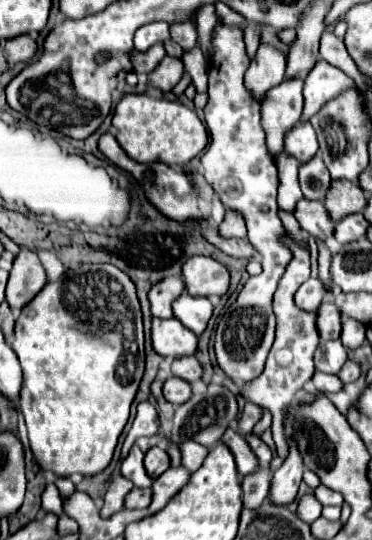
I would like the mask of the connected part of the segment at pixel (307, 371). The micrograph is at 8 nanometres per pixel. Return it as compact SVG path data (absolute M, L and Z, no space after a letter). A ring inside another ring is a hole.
M286 236L284 242L290 246L294 258L288 264L284 276L278 284L278 290L274 294L274 314L276 314L278 326L276 326L276 340L274 340L274 346L268 354L266 368L256 380L242 384L242 388L228 378L224 380L224 386L230 388L234 394L242 394L244 398L252 400L254 404L260 404L266 410L270 410L270 414L272 414L272 436L274 436L276 450L278 450L280 458L286 458L286 454L288 454L288 442L286 442L286 432L284 432L284 418L288 414L288 406L298 398L298 394L304 390L304 386L312 380L312 376L316 372L312 358L314 358L314 350L316 350L318 340L320 340L318 330L316 330L316 312L300 310L294 304L296 290L310 277L310 254L300 244L296 244L290 236Z

